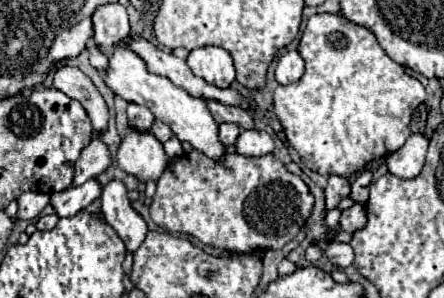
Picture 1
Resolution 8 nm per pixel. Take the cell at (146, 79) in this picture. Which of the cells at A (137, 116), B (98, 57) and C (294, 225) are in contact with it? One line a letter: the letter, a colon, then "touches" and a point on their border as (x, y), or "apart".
A: touches (145, 107)
B: touches (108, 65)
C: touches (208, 155)

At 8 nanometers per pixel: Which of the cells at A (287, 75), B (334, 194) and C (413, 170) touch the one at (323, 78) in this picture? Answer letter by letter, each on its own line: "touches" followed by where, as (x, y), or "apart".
A: touches (303, 72)
B: touches (339, 175)
C: touches (401, 146)

